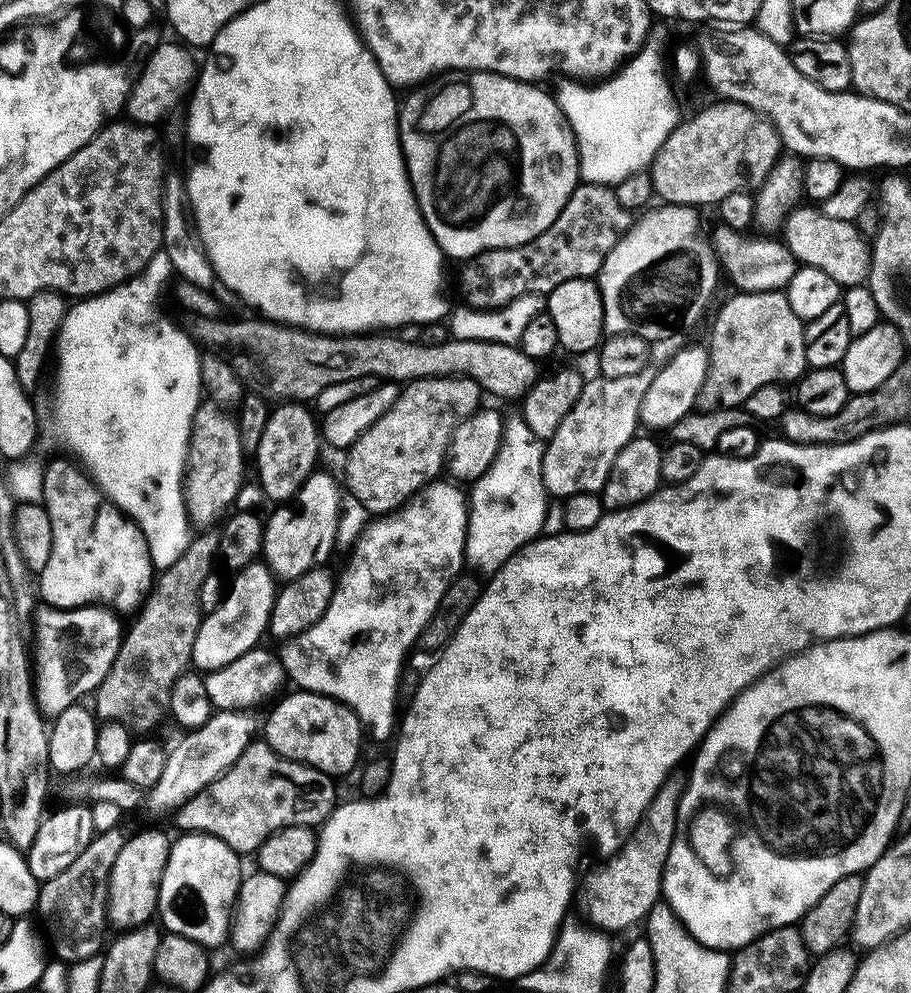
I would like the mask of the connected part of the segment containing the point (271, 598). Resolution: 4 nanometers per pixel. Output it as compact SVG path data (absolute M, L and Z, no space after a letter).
M248 564L231 579L232 589L229 587L223 593L220 605L201 619L200 629L194 638L192 664L204 674L218 671L255 649L261 643L260 635L263 634L272 612L274 613L278 584L268 564Z

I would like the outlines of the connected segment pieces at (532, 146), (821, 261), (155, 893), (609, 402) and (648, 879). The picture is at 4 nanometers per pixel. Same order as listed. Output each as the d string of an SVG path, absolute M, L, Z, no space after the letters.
M452 70L439 78L429 79L413 87L408 94L405 100L403 97L398 108L400 148L404 152L404 164L408 168L408 180L416 196L416 205L420 207L420 213L424 215L426 226L445 257L452 259L453 256L454 259L460 260L459 262L467 262L473 256L480 256L483 252L490 252L495 248L513 248L519 244L525 244L538 238L538 234L542 234L551 226L554 218L562 214L562 206L566 206L570 194L577 184L581 183L581 158L576 149L576 136L572 133L572 127L568 125L564 111L560 109L551 91L543 92L535 83L526 80L512 80L509 76L502 76L498 72Z
M796 206L783 217L782 243L792 252L797 262L809 268L817 268L841 286L864 284L870 271L870 244L860 235L853 222L838 222L838 218L826 218L819 207Z
M156 828L125 839L122 854L118 854L108 879L108 918L113 929L136 928L153 919L160 898L160 879L172 846L173 841L168 840L167 834Z
M601 375L595 379L585 379L578 402L564 415L543 449L541 478L549 497L567 498L583 492L599 494L610 474L610 466L614 466L614 458L618 458L618 450L637 435L636 424L641 419L639 403L634 396L632 400L633 381Z
M645 815L638 830L605 863L608 865L601 872L592 872L588 876L587 919L605 933L613 934L612 932L620 932L631 924L639 925L661 899L664 862L668 858L670 836L656 826L651 816Z

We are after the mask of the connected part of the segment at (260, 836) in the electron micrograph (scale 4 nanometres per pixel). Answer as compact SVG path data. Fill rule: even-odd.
M256 738L209 788L198 790L194 798L175 809L174 816L181 833L207 834L226 842L226 846L233 848L237 854L252 854L262 846L262 842L266 842L266 838L270 838L270 834L278 830L290 826L307 828L323 825L338 804L336 784L337 781L325 772L319 772L308 764L300 764L297 760L279 756L263 739Z

